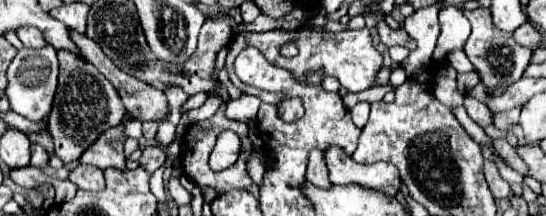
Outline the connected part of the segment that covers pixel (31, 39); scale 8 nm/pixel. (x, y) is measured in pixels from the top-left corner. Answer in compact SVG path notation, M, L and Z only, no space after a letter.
M25 27L21 31L17 31L17 37L23 41L25 47L33 47L33 49L39 49L43 45L47 45L43 33L39 29L33 29L33 27Z

